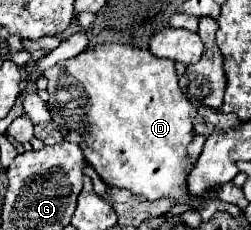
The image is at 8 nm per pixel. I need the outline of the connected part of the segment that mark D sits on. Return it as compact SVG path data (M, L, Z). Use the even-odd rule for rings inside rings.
M108 44L84 50L82 54L48 68L44 76L48 78L48 110L52 114L52 122L62 132L64 140L82 148L86 162L98 172L106 186L130 190L146 200L168 198L174 200L174 204L188 204L190 212L200 208L202 200L194 200L194 196L186 192L186 174L192 168L188 146L196 136L196 108L186 100L178 86L172 60L156 58L148 50L128 44Z

